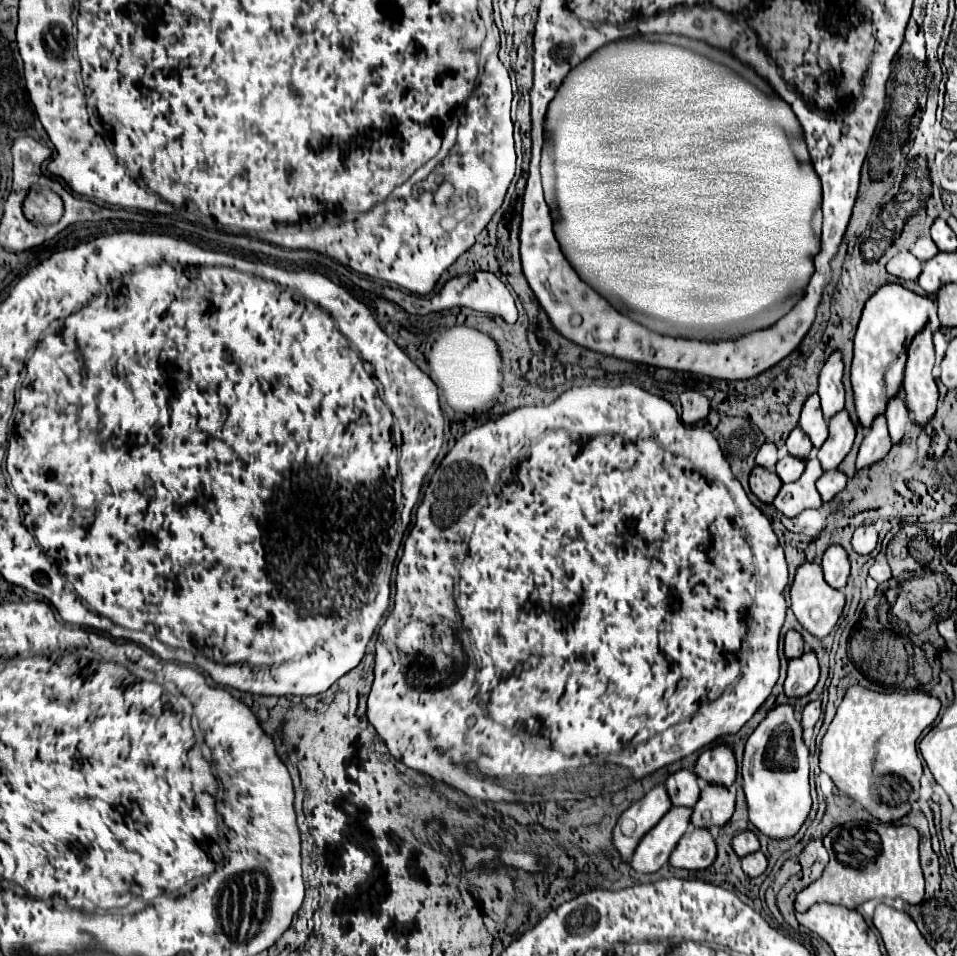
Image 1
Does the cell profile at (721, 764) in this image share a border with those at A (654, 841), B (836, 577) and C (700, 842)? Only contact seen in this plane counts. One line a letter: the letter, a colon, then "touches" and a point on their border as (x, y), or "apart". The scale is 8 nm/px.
A: apart
B: apart
C: apart

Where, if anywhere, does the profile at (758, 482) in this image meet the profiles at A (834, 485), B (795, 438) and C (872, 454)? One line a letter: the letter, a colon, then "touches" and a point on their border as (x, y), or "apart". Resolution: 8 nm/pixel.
A: apart
B: apart
C: apart

